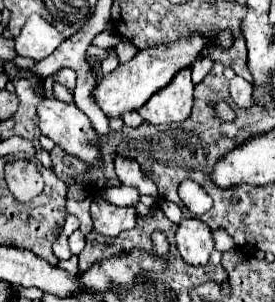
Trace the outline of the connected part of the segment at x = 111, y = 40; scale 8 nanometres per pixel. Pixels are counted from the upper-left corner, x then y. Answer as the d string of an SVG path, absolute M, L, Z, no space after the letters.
M109 29L109 31L99 33L99 35L91 41L91 45L97 45L97 47L101 47L101 49L111 49L111 47L115 47L119 41L121 41L121 37L119 37L113 29Z

